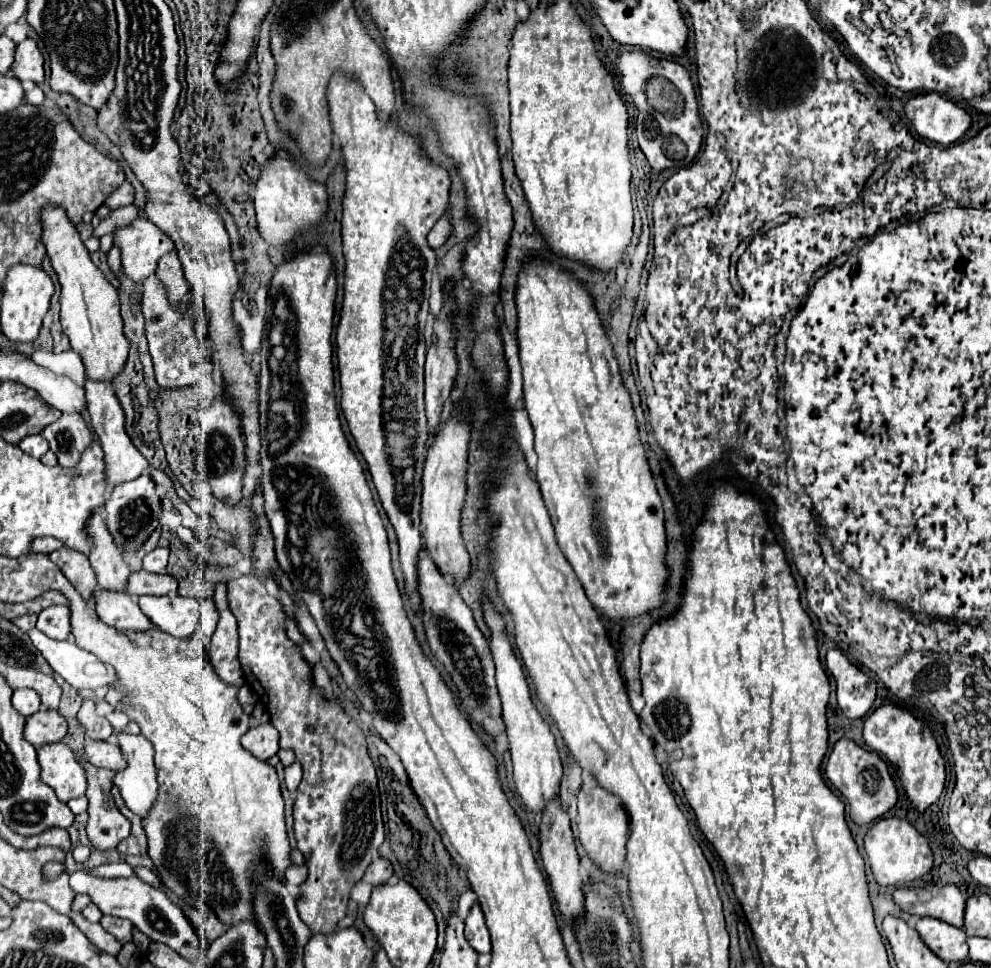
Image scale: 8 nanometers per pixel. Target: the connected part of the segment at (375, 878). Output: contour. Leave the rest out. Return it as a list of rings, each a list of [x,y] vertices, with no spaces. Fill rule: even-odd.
[[[378,858],[368,866],[364,880],[372,886],[380,886],[380,884],[386,884],[390,880],[390,876],[392,876],[392,864],[384,858]]]

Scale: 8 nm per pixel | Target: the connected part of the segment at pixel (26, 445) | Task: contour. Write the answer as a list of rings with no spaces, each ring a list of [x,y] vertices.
[[[32,434],[28,438],[24,438],[20,444],[18,444],[26,454],[34,456],[34,458],[42,458],[46,452],[48,452],[48,442],[44,440],[44,436],[40,434]]]

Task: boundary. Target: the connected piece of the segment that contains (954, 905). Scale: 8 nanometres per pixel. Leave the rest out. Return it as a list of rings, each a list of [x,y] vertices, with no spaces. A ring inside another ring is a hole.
[[[952,884],[932,886],[932,890],[898,888],[898,890],[894,890],[892,898],[904,912],[908,912],[912,916],[918,916],[918,918],[930,916],[930,918],[938,918],[952,926],[962,928],[966,898]],[[924,894],[928,894],[928,896],[924,896]]]

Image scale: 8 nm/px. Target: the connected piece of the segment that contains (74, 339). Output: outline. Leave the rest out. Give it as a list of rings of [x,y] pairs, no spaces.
[[[44,206],[40,212],[40,222],[44,226],[42,242],[46,254],[50,256],[52,268],[58,274],[62,294],[60,294],[60,324],[64,334],[70,338],[70,346],[80,354],[86,368],[86,376],[92,380],[114,380],[128,356],[130,342],[122,332],[120,300],[118,290],[104,278],[104,274],[94,266],[88,256],[86,246],[80,240],[76,226],[60,210],[60,206]]]

